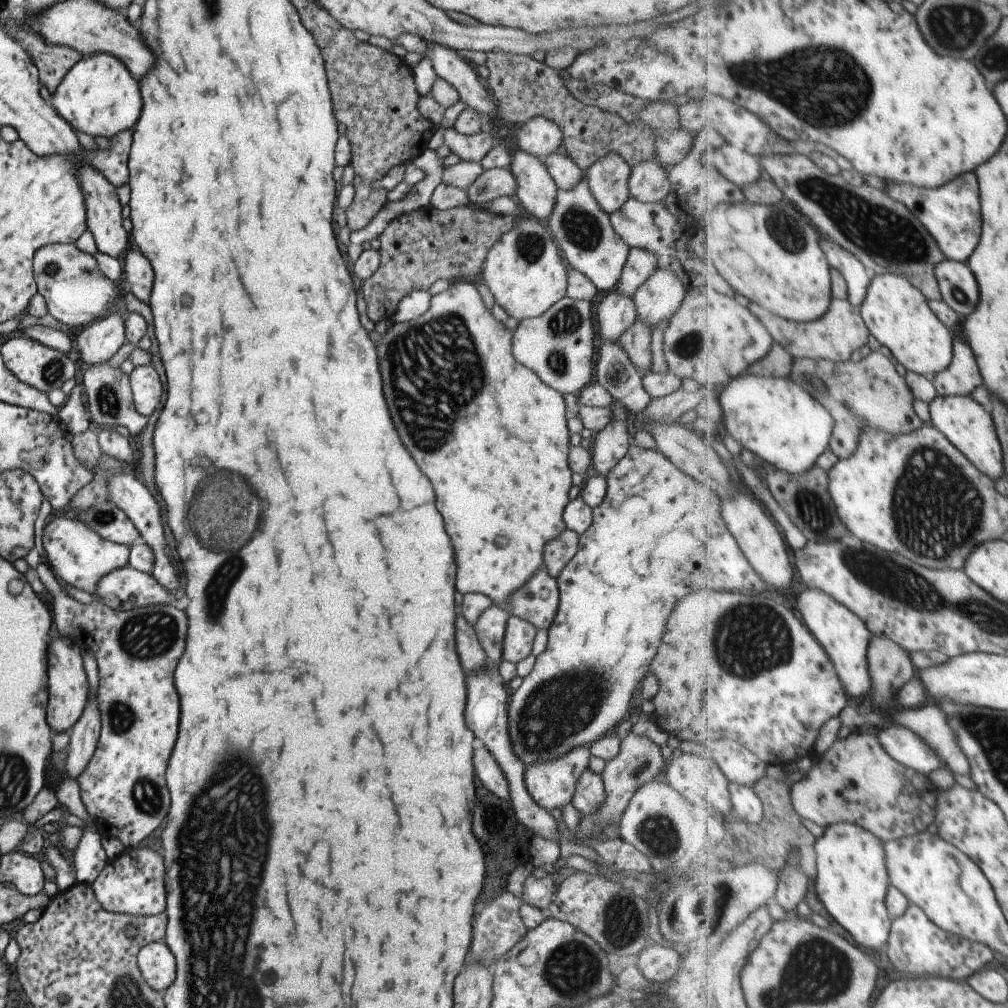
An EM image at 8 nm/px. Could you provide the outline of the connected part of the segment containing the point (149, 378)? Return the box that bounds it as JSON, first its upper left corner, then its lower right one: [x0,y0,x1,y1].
[128,364,161,418]

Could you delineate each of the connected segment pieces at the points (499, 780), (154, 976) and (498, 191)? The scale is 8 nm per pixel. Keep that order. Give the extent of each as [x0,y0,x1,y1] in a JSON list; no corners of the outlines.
[[473,748,509,800],[136,941,175,992],[466,168,515,204]]

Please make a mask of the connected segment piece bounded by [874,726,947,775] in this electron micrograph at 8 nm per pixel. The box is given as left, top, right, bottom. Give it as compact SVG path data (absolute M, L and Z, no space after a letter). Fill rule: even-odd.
M890 726L886 728L875 729L877 738L881 740L881 746L889 754L895 757L895 760L902 762L905 766L911 767L923 774L931 774L935 770L947 768L947 764L943 762L943 758L937 754L937 750L931 748L919 734L915 734L913 730L905 728L905 726Z

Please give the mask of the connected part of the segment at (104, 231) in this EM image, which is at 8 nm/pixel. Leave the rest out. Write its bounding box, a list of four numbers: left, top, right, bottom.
[75,164,129,259]

